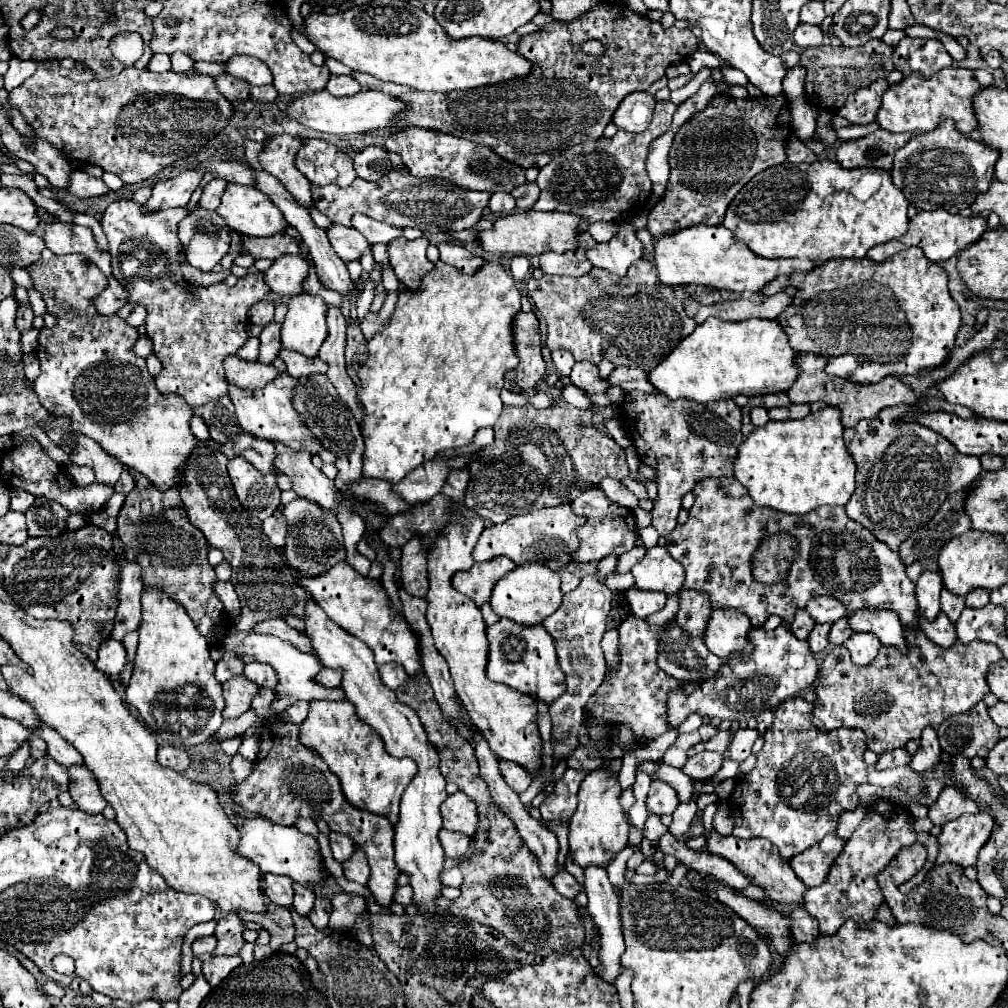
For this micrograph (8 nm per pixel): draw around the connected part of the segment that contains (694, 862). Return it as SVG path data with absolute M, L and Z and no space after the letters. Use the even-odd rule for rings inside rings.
M665 833L663 837L657 839L657 849L661 853L675 855L689 869L695 869L701 875L707 875L711 879L717 879L723 885L729 885L731 889L743 889L743 887L747 887L751 883L747 877L737 873L733 869L733 865L729 865L723 857L711 855L711 853L697 853L697 851L689 849L683 841L675 839L671 833Z

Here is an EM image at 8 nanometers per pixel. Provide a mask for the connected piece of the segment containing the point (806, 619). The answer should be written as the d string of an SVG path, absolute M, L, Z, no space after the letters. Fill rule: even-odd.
M801 609L801 613L797 613L797 617L793 621L793 627L789 627L789 629L793 631L793 635L797 639L803 639L805 641L811 635L813 627L815 627L815 621L809 617L809 613L805 609Z

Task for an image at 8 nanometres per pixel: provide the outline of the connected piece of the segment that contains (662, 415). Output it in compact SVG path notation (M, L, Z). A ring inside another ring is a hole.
M641 391L627 393L621 403L621 421L629 431L633 445L641 463L649 465L657 473L657 501L651 511L651 525L659 531L659 535L667 535L677 525L677 513L681 511L681 497L693 489L693 485L705 477L731 477L733 461L737 459L737 449L743 443L741 435L741 409L729 401L709 401L709 405L699 405L695 401L669 401L661 397L661 393L647 395Z

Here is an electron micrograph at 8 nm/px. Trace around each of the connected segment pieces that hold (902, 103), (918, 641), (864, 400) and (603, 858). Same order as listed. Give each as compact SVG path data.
M957 63L951 67L941 69L939 73L931 75L929 79L921 73L905 75L901 83L889 85L889 89L883 93L883 103L877 111L877 125L891 133L929 133L937 127L939 119L949 117L955 121L955 127L959 133L971 133L977 129L977 119L973 113L971 97L975 91L979 91L981 85L975 81L971 69L963 69Z
M905 629L905 639L909 645L909 653L897 653L897 649L881 647L881 653L877 655L877 661L873 665L867 665L865 669L851 663L847 647L833 647L823 663L821 673L815 683L817 701L813 703L813 725L817 729L833 731L839 727L861 727L867 735L867 747L875 753L891 751L897 747L905 747L907 741L919 739L921 731L925 727L937 729L947 717L969 713L987 693L987 669L993 661L1001 661L1003 653L993 643L981 643L971 641L969 645L955 645L953 649L941 649L939 645L933 645L921 631L913 633L911 629Z
M799 353L795 365L801 369L801 375L799 375L799 379L793 383L793 387L785 393L785 395L791 399L791 403L823 401L825 405L839 407L843 427L853 427L853 425L857 425L859 419L873 419L883 407L899 405L899 403L915 405L915 403L919 401L917 395L915 395L909 387L905 387L905 385L899 381L899 377L893 377L893 375L881 379L879 383L871 383L871 385L861 385L861 383L853 383L853 381L849 381L849 379L831 377L831 375L825 373L827 359L823 359L823 357L815 355L815 353Z
M611 745L605 751L601 751L601 757L603 757L603 765L587 773L587 777L583 779L579 793L577 793L579 807L575 815L569 819L569 849L571 849L575 863L581 865L583 869L589 865L607 867L609 861L621 849L627 847L629 827L627 827L625 811L619 805L619 797L623 789L617 781L617 773L611 769L611 761L623 759L623 749L617 745Z

